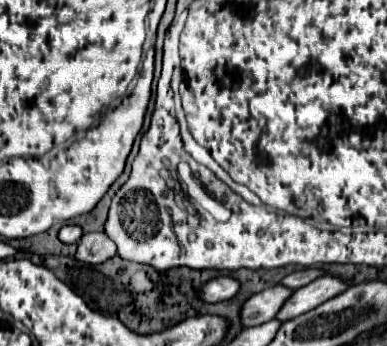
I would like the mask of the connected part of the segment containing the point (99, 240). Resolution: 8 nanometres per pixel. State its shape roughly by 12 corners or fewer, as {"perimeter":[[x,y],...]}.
{"perimeter":[[105,232],[79,240],[75,260],[95,266],[117,248]]}

